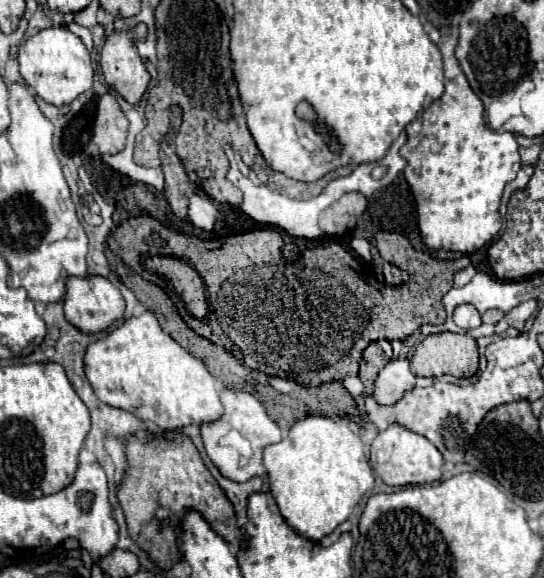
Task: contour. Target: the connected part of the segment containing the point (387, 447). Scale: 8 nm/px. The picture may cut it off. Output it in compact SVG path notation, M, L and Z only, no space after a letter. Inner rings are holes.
M391 424L387 430L379 432L371 444L371 468L383 478L387 486L409 486L409 484L427 484L441 478L443 456L441 452L421 434L407 430L401 424Z

